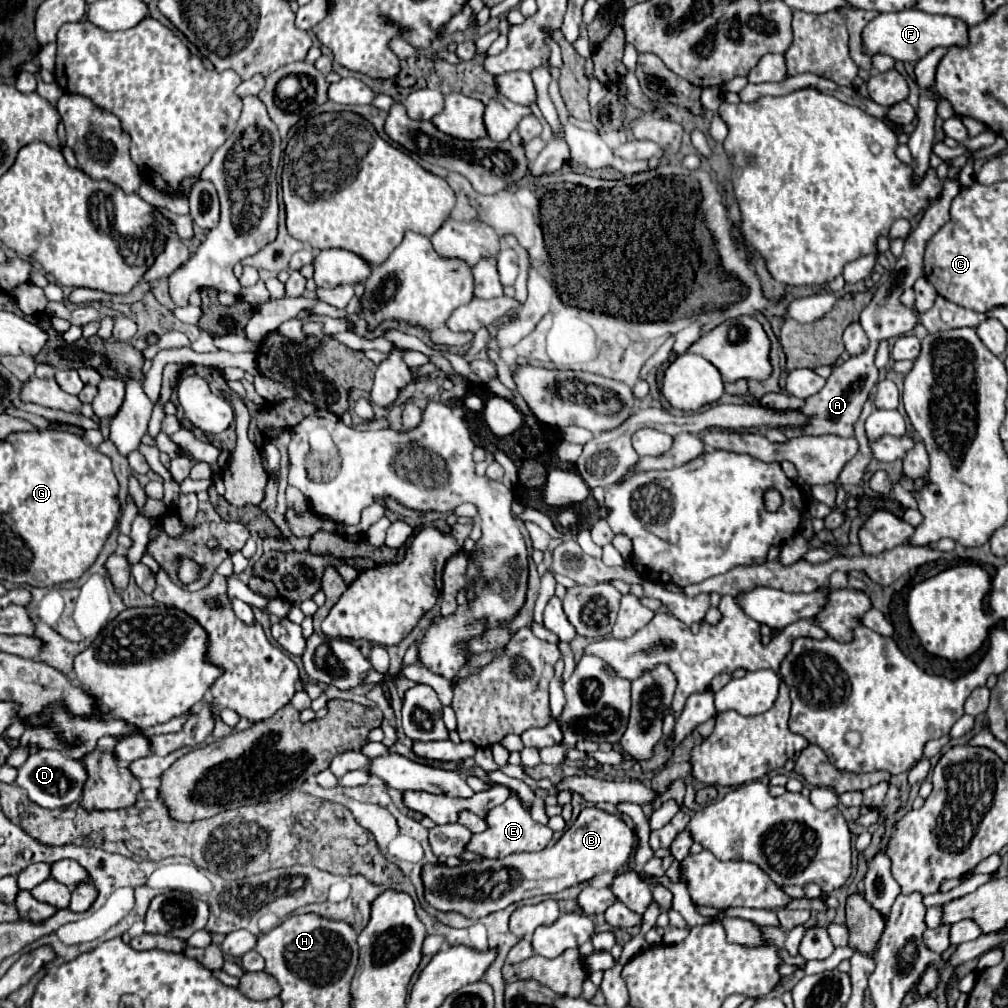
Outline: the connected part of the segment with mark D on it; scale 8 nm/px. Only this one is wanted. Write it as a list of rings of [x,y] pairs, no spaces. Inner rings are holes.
[[[39,750],[37,754],[31,754],[27,762],[19,768],[17,786],[25,788],[29,798],[35,804],[43,808],[61,808],[61,806],[69,806],[71,802],[81,800],[85,780],[87,780],[87,772],[81,760],[73,760],[57,750]]]

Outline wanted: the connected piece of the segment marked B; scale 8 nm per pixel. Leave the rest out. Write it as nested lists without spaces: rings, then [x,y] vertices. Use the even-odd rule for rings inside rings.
[[[585,808],[551,848],[543,848],[539,852],[517,852],[501,860],[485,858],[483,862],[467,862],[457,868],[443,864],[425,866],[425,900],[437,910],[455,910],[467,918],[481,918],[507,908],[513,902],[539,894],[561,892],[601,874],[617,876],[617,872],[629,864],[633,850],[635,834],[625,822],[603,810]]]

